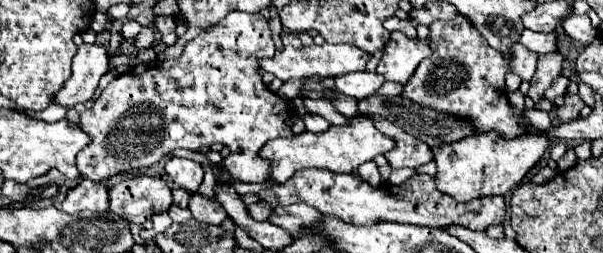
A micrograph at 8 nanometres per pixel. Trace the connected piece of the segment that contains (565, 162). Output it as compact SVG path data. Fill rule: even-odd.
M567 145L567 153L565 153L561 159L557 159L557 169L559 169L559 171L567 171L567 169L573 167L575 163L577 163L577 155L575 155L573 147Z

